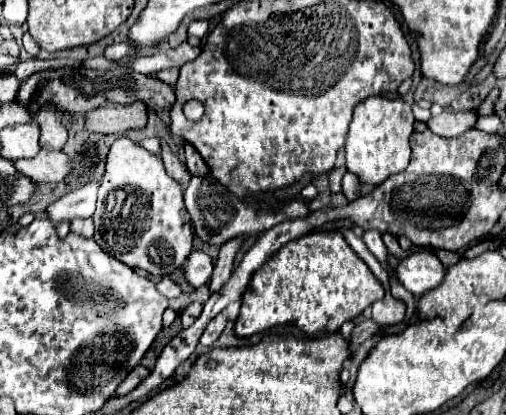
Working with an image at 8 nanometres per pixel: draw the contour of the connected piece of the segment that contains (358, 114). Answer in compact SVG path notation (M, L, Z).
M369 97L355 107L353 121L345 139L345 167L353 173L361 183L381 185L393 173L405 171L409 165L409 135L413 133L415 117L411 113L411 105L403 99L387 99L387 97Z

